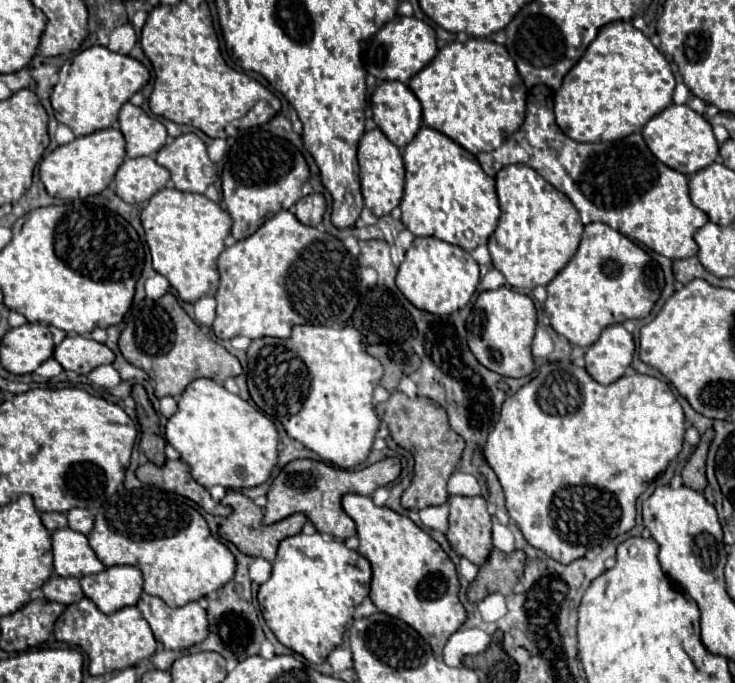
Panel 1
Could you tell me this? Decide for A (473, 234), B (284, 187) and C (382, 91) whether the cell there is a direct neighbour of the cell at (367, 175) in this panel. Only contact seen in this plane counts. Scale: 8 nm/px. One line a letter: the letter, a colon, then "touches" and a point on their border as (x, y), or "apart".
A: touches (404, 169)
B: apart
C: touches (389, 139)

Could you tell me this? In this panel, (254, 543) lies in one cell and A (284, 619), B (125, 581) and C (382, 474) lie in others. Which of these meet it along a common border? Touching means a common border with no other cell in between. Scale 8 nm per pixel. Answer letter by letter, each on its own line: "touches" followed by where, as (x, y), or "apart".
A: touches (281, 541)
B: apart
C: touches (283, 518)

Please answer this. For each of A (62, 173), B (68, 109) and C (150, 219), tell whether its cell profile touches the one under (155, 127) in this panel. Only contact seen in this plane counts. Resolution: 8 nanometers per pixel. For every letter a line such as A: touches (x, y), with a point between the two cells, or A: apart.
A: touches (124, 139)
B: touches (119, 111)
C: apart

